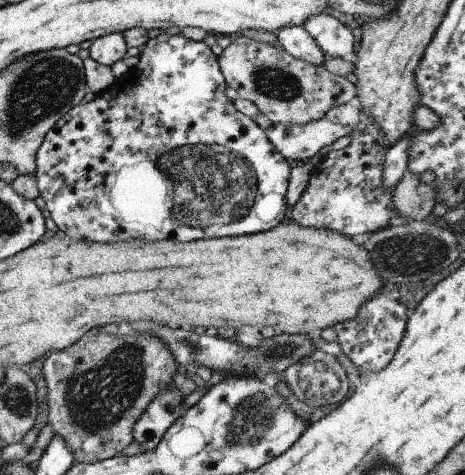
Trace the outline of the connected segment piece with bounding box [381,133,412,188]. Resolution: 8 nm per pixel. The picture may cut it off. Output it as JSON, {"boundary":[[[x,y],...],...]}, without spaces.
{"boundary":[[[412,133],[405,134],[395,144],[386,148],[381,175],[381,182],[383,182],[385,188],[387,186],[393,188],[407,171],[407,148],[409,148],[411,139]]]}

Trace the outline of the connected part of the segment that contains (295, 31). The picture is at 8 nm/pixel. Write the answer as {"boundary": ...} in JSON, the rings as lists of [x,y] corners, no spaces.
{"boundary":[[[302,26],[279,28],[277,32],[274,32],[274,35],[277,38],[275,44],[280,45],[293,58],[304,60],[307,64],[313,64],[313,66],[323,64],[324,54]]]}

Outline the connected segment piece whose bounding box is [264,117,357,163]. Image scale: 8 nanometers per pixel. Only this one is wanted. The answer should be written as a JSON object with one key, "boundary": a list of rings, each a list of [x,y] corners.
{"boundary":[[[323,117],[307,124],[272,124],[264,132],[285,160],[303,163],[340,136],[357,134],[355,130],[353,126],[340,125]]]}

